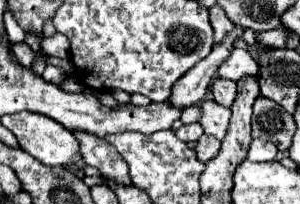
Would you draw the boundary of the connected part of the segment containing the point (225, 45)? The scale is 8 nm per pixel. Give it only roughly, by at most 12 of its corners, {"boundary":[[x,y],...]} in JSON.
{"boundary":[[243,27],[233,31],[195,69],[173,85],[169,101],[191,107],[203,101],[211,77],[231,55]]}

